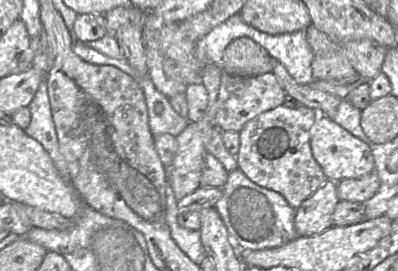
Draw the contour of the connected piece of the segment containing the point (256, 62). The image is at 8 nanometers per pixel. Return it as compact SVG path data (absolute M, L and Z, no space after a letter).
M248 37L233 40L225 49L221 68L225 73L256 76L272 72L276 60Z

